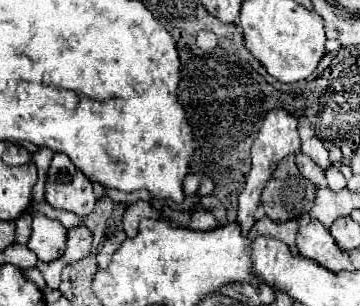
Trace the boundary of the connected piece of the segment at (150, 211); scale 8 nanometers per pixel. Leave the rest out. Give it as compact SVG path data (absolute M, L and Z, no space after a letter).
M138 200L138 202L130 204L128 210L126 210L126 214L124 214L124 220L122 220L122 222L124 222L126 234L128 234L128 236L136 236L138 224L140 224L140 220L144 220L144 218L162 218L162 220L168 220L168 218L164 218L164 216L160 214L160 210L152 208L150 202Z

